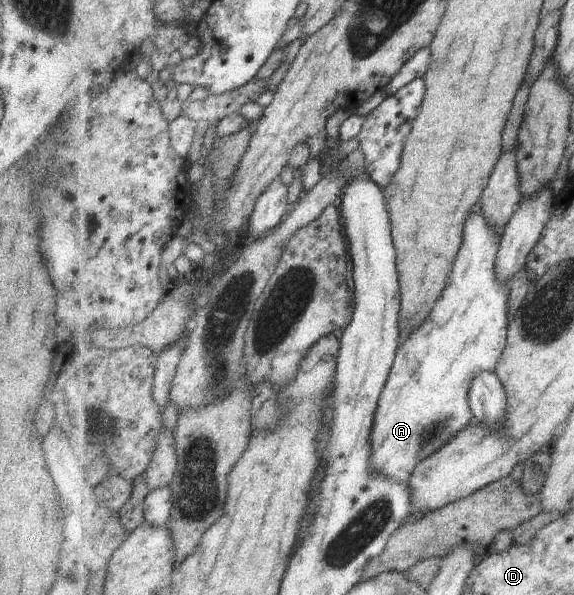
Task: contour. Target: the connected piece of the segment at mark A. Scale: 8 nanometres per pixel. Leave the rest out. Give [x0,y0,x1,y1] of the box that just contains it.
[373,212,510,481]

